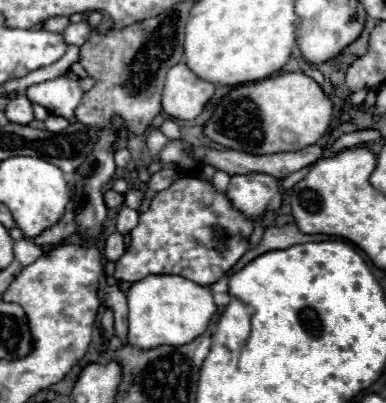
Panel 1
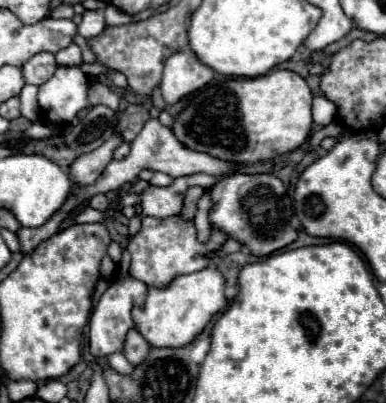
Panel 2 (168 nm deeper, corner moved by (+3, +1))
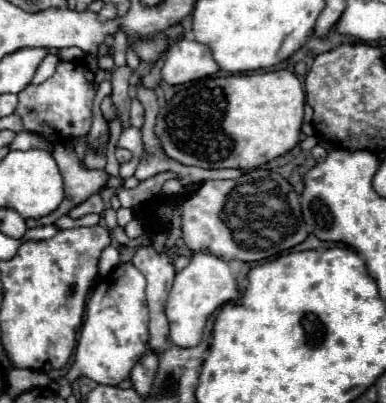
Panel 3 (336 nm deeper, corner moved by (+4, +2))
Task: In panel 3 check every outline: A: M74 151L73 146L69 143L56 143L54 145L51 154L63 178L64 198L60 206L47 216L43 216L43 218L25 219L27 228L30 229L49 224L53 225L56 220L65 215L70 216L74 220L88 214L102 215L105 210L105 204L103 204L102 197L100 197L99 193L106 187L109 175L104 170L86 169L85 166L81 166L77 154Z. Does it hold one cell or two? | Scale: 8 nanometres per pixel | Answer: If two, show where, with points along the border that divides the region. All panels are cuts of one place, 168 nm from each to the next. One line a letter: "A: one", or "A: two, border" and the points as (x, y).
A: two, border (98, 194), (93, 193), (73, 207), (67, 214)

